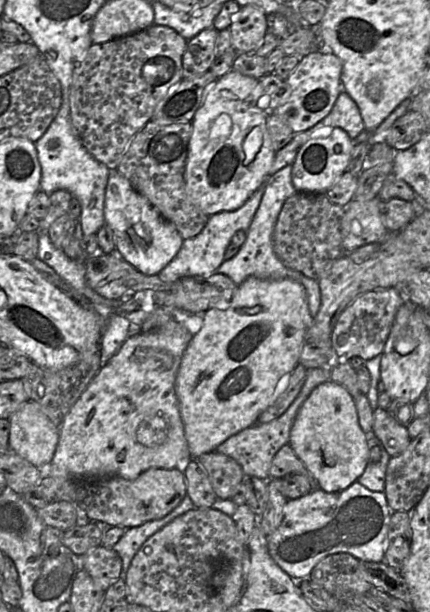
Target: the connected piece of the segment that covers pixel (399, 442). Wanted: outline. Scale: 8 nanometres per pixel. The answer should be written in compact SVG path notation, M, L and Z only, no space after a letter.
M376 408L373 413L373 432L391 457L402 453L411 439L407 428L398 424L387 409Z

